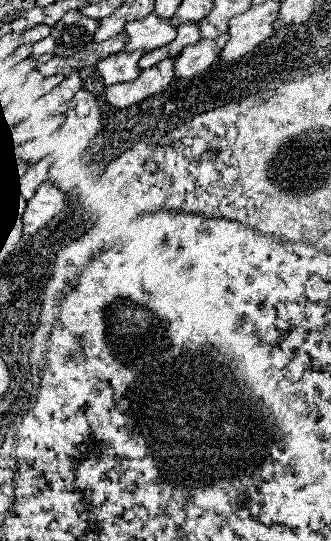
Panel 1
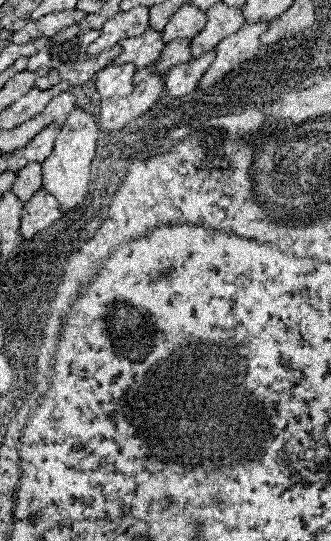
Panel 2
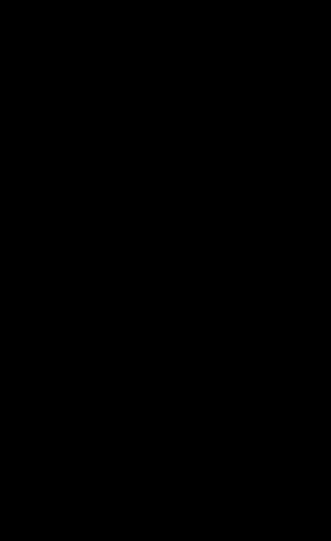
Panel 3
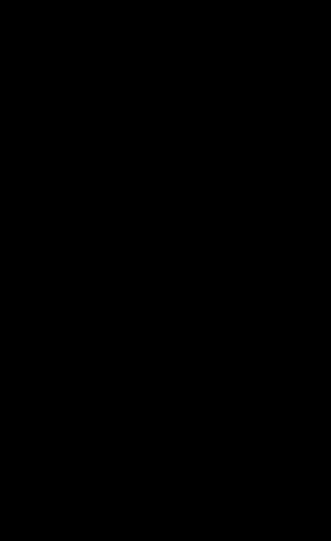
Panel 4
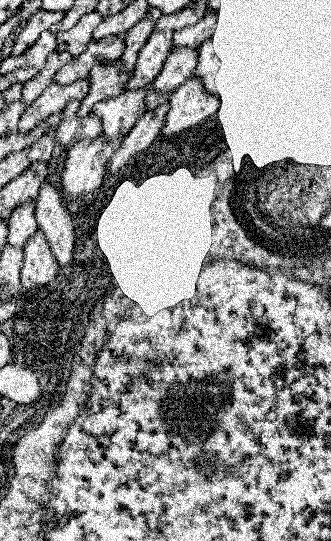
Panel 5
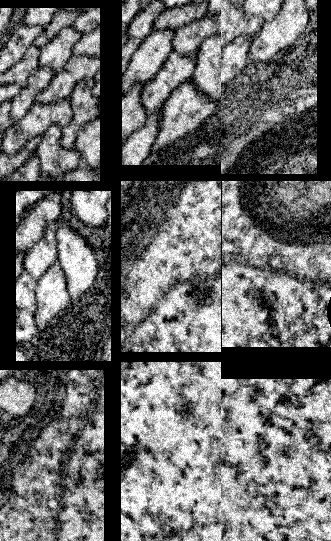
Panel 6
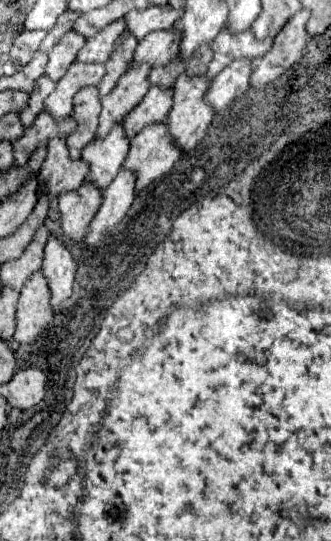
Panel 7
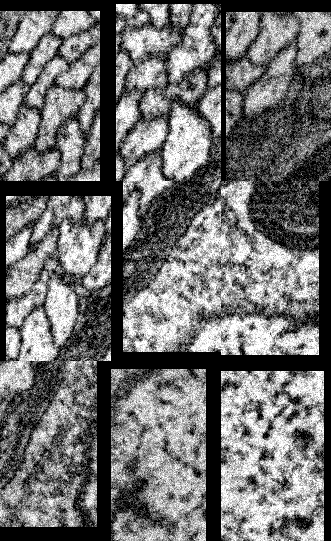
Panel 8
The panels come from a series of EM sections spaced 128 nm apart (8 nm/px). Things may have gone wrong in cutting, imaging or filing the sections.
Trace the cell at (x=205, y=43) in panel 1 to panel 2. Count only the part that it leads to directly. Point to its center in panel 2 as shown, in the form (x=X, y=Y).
(x=179, y=82)

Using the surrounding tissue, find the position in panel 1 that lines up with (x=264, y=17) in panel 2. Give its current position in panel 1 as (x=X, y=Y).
(x=260, y=12)

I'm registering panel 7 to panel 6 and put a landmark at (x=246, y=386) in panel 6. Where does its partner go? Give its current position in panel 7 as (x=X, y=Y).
(x=246, y=368)

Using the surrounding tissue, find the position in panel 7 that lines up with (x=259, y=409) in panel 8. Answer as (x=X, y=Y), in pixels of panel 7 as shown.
(x=266, y=399)

